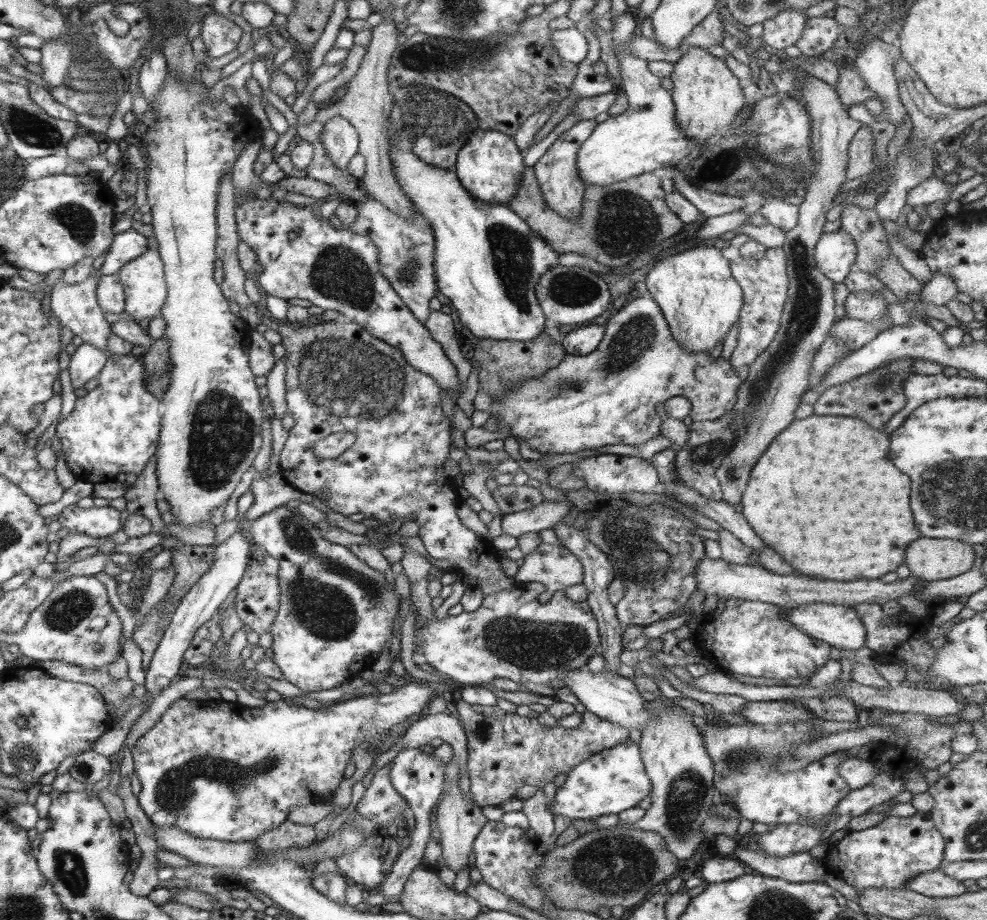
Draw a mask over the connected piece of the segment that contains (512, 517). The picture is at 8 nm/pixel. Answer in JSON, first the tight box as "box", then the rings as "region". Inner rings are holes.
{"box":[502,501,570,538],"region":[[[547,501],[522,512],[514,512],[502,516],[502,532],[518,538],[526,532],[539,532],[544,528],[553,528],[570,513],[570,502]]]}

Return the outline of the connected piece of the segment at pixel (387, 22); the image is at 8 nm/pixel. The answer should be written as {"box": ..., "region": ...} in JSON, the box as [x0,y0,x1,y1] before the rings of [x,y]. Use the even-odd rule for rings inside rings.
{"box":[318,12,415,218],"region":[[[386,12],[384,20],[372,30],[372,39],[366,49],[363,60],[351,81],[340,92],[340,100],[330,104],[330,108],[324,108],[318,114],[318,122],[326,122],[336,115],[342,115],[357,128],[359,134],[359,153],[365,158],[365,175],[362,180],[368,193],[374,200],[383,204],[388,210],[395,212],[400,218],[410,218],[415,210],[413,204],[400,188],[392,170],[392,161],[389,160],[389,140],[385,126],[392,112],[393,98],[388,84],[388,67],[392,55],[398,45],[397,23]]]}

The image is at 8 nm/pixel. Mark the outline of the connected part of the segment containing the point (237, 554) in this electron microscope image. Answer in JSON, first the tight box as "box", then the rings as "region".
{"box":[144,491,255,699],"region":[[[247,491],[238,498],[238,517],[240,520],[236,531],[224,543],[215,547],[215,557],[214,561],[212,561],[212,567],[210,567],[208,573],[204,573],[200,577],[200,580],[192,588],[188,589],[185,597],[179,602],[179,606],[174,609],[167,627],[163,630],[162,638],[154,651],[148,669],[145,671],[144,686],[147,692],[151,694],[152,699],[156,698],[159,692],[162,692],[162,689],[170,686],[174,677],[181,673],[181,668],[184,664],[184,653],[190,646],[196,631],[217,614],[216,610],[220,608],[220,604],[228,598],[228,594],[234,588],[240,585],[252,548],[250,541],[246,539],[246,534],[244,533],[246,531],[245,515],[248,508],[254,504],[254,500],[255,497],[250,491]]]}

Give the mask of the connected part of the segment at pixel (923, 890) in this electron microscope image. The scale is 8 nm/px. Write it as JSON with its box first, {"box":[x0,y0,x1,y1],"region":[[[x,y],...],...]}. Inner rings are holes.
{"box":[904,869,967,898],"region":[[[941,869],[923,872],[909,878],[904,888],[932,898],[953,897],[967,891],[966,886],[946,876]]]}

